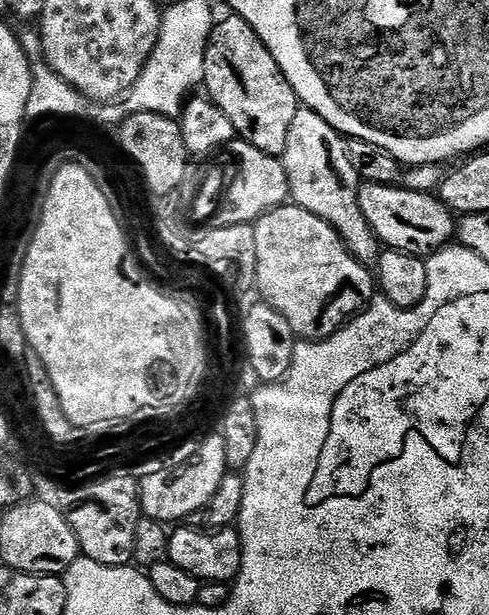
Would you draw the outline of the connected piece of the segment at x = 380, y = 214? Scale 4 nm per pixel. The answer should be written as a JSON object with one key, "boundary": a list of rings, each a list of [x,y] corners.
{"boundary":[[[360,184],[361,213],[386,248],[416,255],[427,255],[452,244],[457,233],[457,217],[438,196],[418,193],[406,187]]]}

